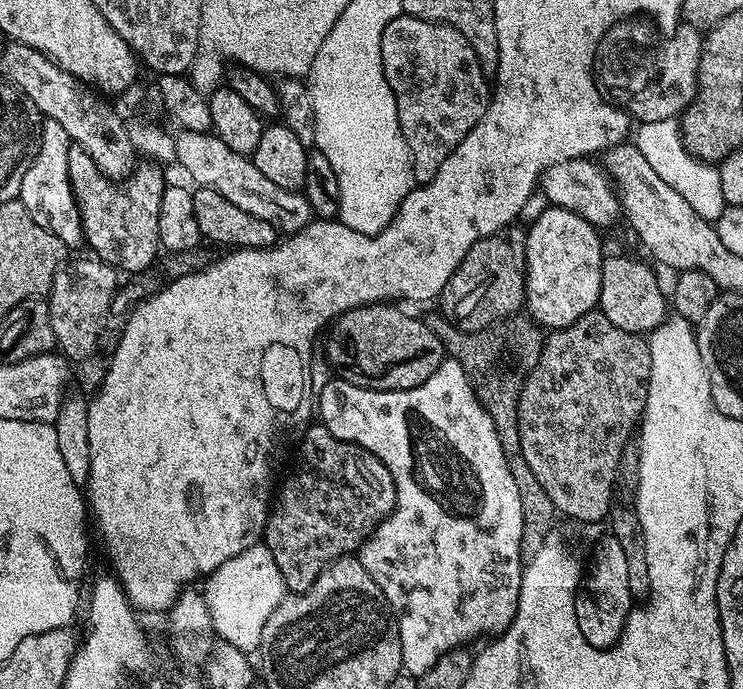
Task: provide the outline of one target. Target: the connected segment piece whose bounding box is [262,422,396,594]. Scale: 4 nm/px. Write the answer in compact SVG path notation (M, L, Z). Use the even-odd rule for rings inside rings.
M316 422L309 426L298 448L300 461L296 464L296 473L285 482L280 497L279 492L275 497L262 537L270 554L274 554L274 562L278 562L278 570L282 570L285 589L292 594L309 588L332 561L355 553L396 504L395 482L387 466L359 445L334 438L323 424Z

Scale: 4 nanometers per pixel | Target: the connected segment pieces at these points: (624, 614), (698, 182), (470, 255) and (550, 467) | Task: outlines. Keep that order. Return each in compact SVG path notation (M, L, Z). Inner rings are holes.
M605 534L590 552L590 563L586 568L586 588L588 596L581 595L577 599L578 627L591 646L608 648L620 640L624 623L634 607L634 599L629 587L629 567L626 564L625 551L618 538Z
M662 119L659 122L640 124L634 134L636 148L653 168L654 172L668 186L677 190L690 203L691 209L703 219L715 222L726 207L722 194L719 169L690 155L681 138L679 121L677 119Z
M509 226L504 231L490 234L478 242L474 242L474 246L470 246L466 258L462 258L458 270L454 270L450 282L446 282L446 286L440 291L438 297L438 305L440 304L441 310L449 316L449 321L465 324L468 328L477 328L477 325L487 324L491 329L497 320L502 320L498 322L507 321L525 307L524 242L526 232L523 227L520 227L521 229L516 227Z
M599 310L582 314L582 318L570 322L570 326L547 333L537 365L522 386L517 422L522 458L526 458L526 466L530 466L534 478L538 478L542 490L546 490L546 498L550 498L561 517L588 526L609 515L616 467L644 414L649 378L647 339L638 332L618 330Z

